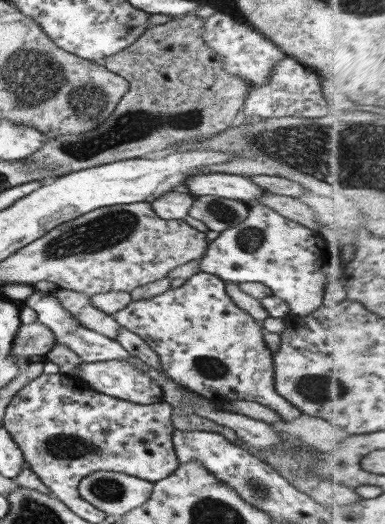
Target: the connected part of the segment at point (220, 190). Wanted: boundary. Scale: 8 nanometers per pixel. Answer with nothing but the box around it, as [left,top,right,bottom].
[184,173,267,205]

